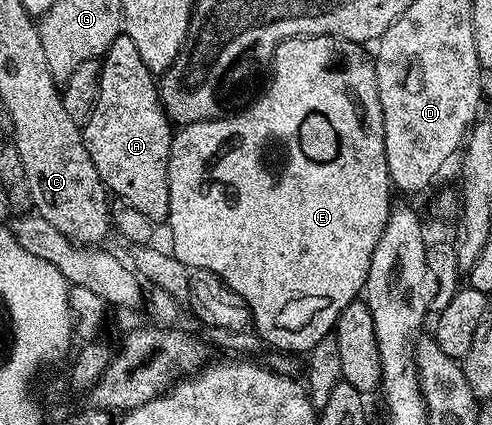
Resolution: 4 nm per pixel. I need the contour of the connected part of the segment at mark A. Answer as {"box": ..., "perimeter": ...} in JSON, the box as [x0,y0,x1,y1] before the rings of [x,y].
{"box":[82,36,174,222],"perimeter":[[[116,36],[100,60],[96,105],[88,121],[82,125],[82,131],[86,150],[90,150],[90,159],[94,162],[94,170],[98,170],[109,193],[115,199],[130,202],[130,206],[135,206],[139,212],[146,214],[146,218],[154,222],[167,221],[170,210],[168,159],[172,149],[174,125],[164,113],[157,77],[146,66],[146,62],[142,62],[138,46],[134,46],[134,42],[130,42],[128,36]]]}

